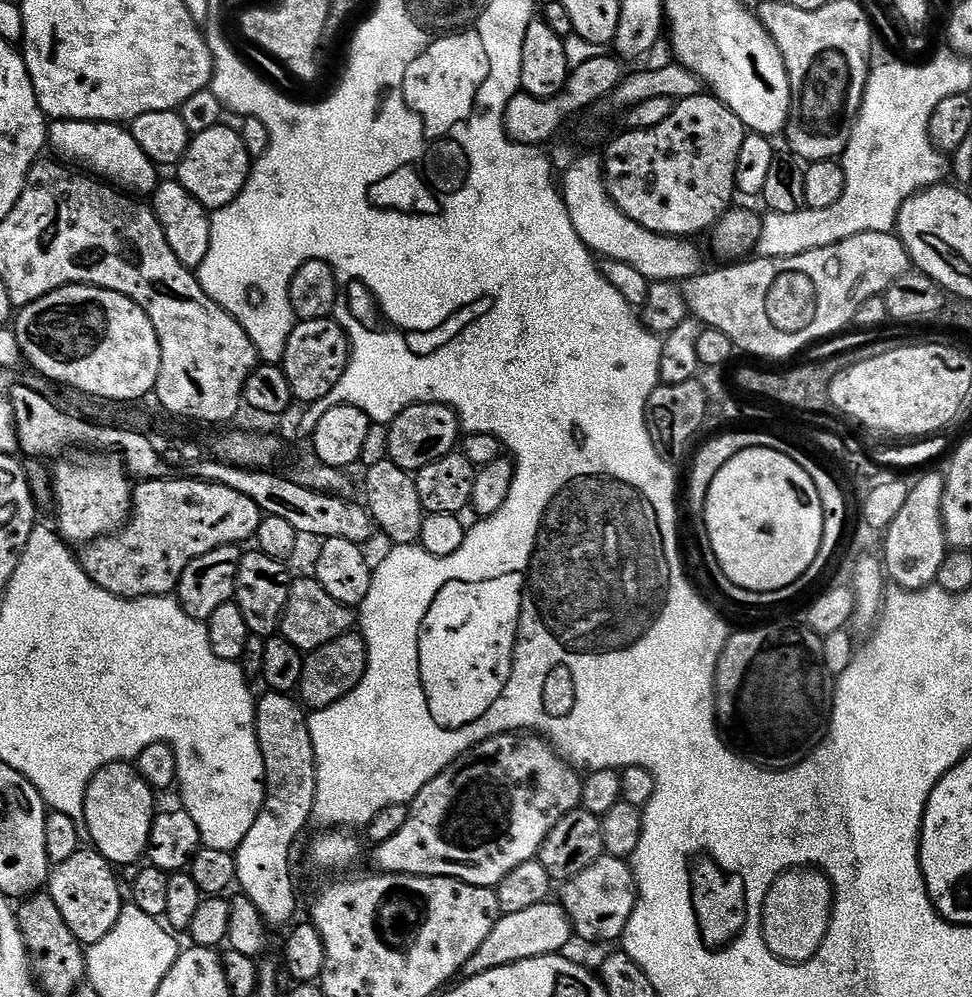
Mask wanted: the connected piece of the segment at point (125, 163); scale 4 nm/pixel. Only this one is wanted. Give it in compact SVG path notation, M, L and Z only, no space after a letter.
M52 120L48 124L47 143L58 155L65 156L65 158L60 158L67 161L69 165L75 166L77 169L83 170L85 173L91 174L93 177L99 178L101 181L107 182L125 193L135 194L140 198L151 197L152 193L156 191L157 184L162 179L161 173L156 173L159 172L158 166L146 154L146 150L142 150L142 146L138 146L138 142L134 142L131 131L116 122Z

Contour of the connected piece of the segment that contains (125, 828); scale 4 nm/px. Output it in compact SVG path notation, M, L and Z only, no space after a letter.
M114 763L100 770L87 788L83 819L87 835L89 832L94 842L93 847L114 866L139 863L143 859L143 855L136 852L136 844L140 844L140 784L142 781L143 779L138 776L131 763Z

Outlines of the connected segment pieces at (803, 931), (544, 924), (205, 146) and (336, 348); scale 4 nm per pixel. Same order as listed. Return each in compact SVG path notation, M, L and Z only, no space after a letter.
M779 873L769 883L762 925L764 934L770 934L770 946L777 954L787 957L792 951L811 953L818 950L822 932L826 932L828 886L818 876L789 876Z
M547 900L539 903L538 906L530 906L521 913L501 915L489 937L464 964L463 975L465 977L477 976L480 973L497 969L498 966L510 965L516 961L561 953L574 933L563 905L553 902Z
M217 126L195 133L189 139L186 154L178 165L178 179L202 206L209 210L225 208L240 196L246 186L248 175L252 173L253 157L248 155L239 131L235 127Z
M334 318L301 320L293 323L286 342L282 367L286 382L290 382L293 401L319 405L338 386L338 378L344 376L348 365L348 336Z

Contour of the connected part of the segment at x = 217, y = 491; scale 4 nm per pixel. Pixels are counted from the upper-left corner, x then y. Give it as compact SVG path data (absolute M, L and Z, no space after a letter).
M161 478L159 480L146 480L135 485L132 494L132 510L130 519L125 523L124 527L119 529L115 534L109 534L93 540L87 545L82 552L82 563L88 577L98 586L102 586L102 590L110 590L110 594L121 596L127 600L137 600L138 598L146 598L147 596L170 596L179 589L180 579L186 570L186 566L190 566L190 562L194 562L194 558L202 558L202 554L210 554L210 550L218 550L227 544L237 546L243 545L243 540L251 541L256 535L258 526L262 519L260 508L254 502L250 502L250 498L246 498L246 494L238 494L238 490L230 490L230 486L222 486L221 484L210 484L207 480L197 480L195 478L187 478L188 480L168 480L169 478Z

